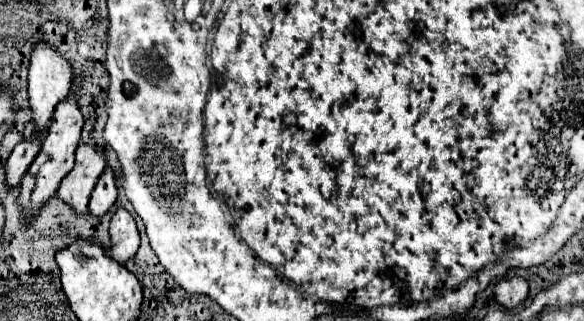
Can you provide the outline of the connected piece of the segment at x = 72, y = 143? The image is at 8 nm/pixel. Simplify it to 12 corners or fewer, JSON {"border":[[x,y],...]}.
{"border":[[74,91],[54,111],[22,177],[32,215],[74,167],[84,115]]}

